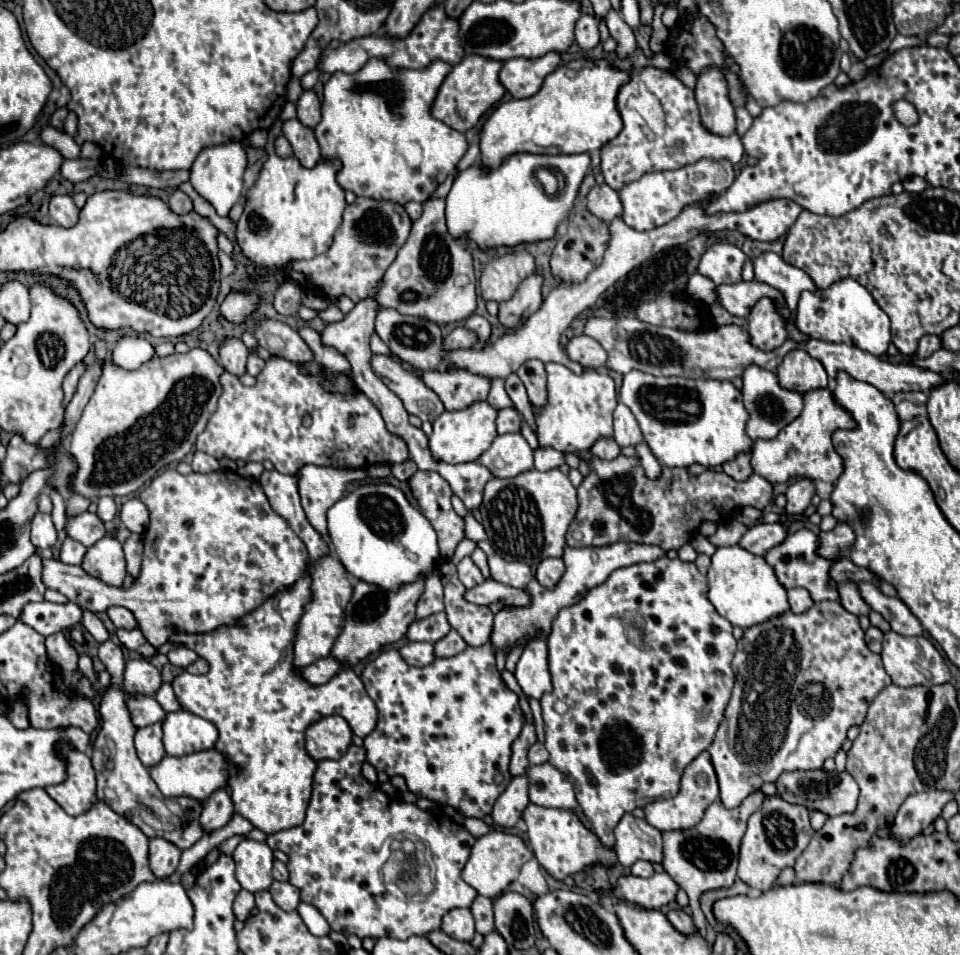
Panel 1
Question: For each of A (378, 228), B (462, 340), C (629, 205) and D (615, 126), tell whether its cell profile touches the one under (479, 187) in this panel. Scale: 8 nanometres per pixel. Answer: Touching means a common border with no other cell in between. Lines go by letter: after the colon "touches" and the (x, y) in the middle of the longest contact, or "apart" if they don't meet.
A: apart
B: apart
C: apart
D: touches (531, 153)

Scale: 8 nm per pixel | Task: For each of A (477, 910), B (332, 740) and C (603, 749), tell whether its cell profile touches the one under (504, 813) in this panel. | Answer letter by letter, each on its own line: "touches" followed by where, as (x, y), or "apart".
A: apart
B: apart
C: apart

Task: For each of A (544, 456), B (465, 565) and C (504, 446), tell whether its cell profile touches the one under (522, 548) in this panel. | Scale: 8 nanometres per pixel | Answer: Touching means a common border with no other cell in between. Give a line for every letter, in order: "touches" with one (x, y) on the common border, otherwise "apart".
A: touches (545, 470)
B: apart
C: touches (514, 476)

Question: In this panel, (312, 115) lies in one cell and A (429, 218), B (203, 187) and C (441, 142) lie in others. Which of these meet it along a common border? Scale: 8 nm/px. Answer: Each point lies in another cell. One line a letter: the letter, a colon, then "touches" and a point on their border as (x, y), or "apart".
A: apart
B: apart
C: touches (321, 114)

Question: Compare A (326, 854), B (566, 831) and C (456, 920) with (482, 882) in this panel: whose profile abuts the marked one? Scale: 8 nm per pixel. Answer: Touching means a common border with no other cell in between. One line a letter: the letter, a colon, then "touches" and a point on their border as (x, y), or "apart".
A: touches (465, 866)
B: touches (529, 847)
C: apart

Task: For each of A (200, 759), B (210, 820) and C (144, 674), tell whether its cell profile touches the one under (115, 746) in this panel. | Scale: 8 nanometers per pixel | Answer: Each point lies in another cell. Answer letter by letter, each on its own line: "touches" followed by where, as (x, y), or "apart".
A: touches (172, 796)
B: touches (199, 818)
C: touches (123, 679)

